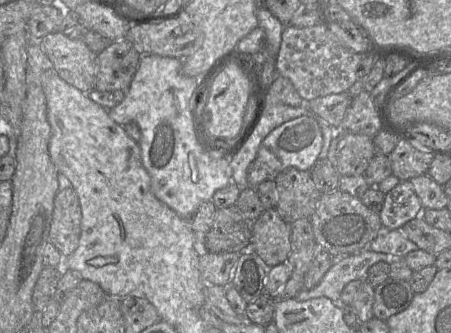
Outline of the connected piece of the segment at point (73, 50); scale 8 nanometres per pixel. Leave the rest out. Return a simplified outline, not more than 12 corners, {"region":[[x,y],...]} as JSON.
{"region":[[53,32],[39,40],[58,75],[95,89],[97,55]]}

